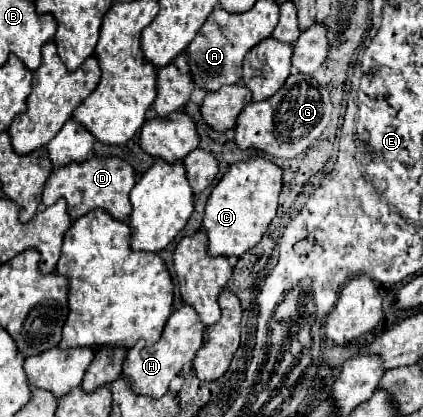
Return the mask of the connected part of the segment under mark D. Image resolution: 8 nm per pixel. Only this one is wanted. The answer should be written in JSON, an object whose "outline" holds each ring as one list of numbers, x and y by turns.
{"outline":[[93,156,81,164,67,164,65,168,57,168,57,172,53,172,45,184,43,204,51,206,57,202,57,198,65,198,69,204,71,220,77,220,95,208,111,212,117,220,127,220,131,214,129,192,135,186,135,178,137,172,129,162,117,156]]}

